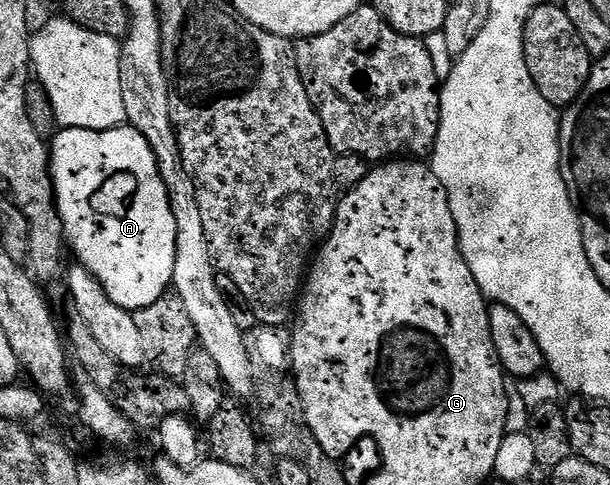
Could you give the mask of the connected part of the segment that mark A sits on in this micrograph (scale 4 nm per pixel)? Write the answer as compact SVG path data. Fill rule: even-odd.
M121 127L118 129L66 129L61 128L50 141L50 164L52 166L52 185L56 188L56 209L64 224L64 240L67 248L76 252L75 260L88 269L102 283L106 295L118 307L129 311L150 307L158 303L161 297L169 292L174 275L174 259L176 258L176 224L170 211L170 199L166 185L162 183L162 175L158 171L158 163L154 151L150 151L150 143L134 128Z

